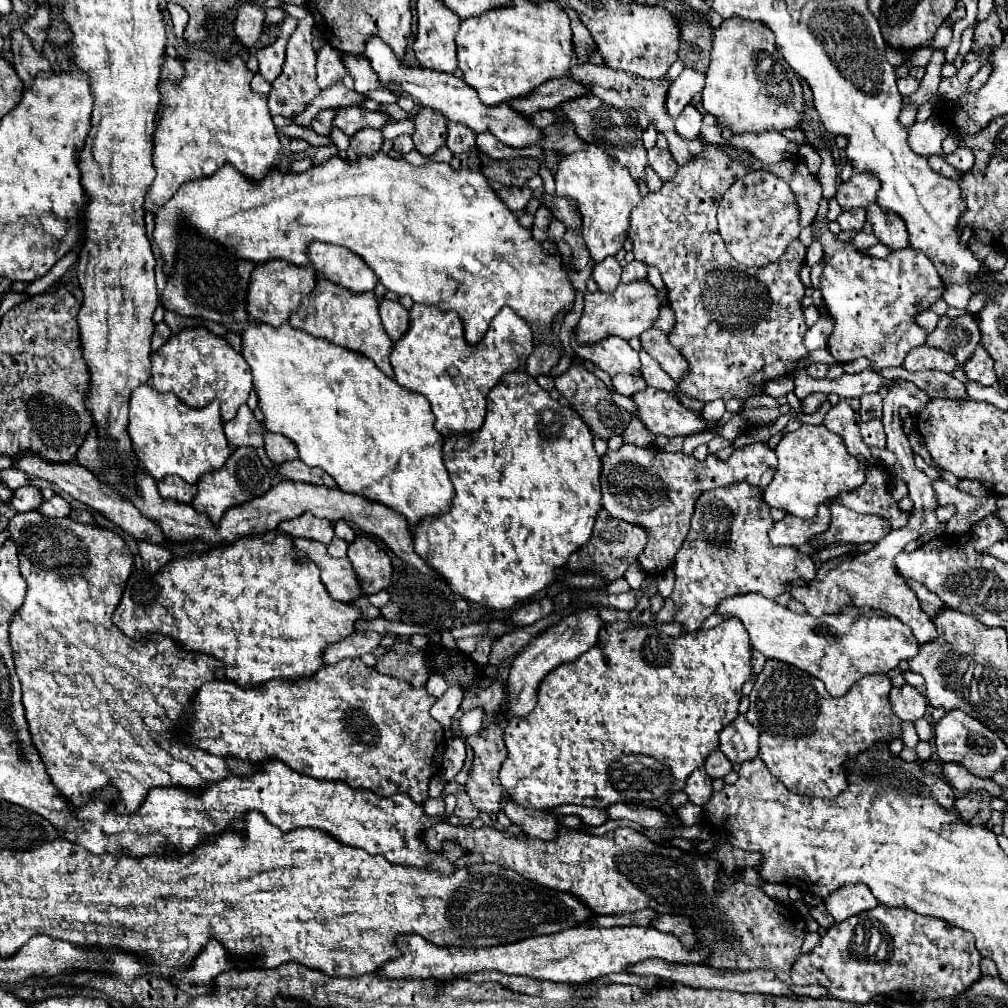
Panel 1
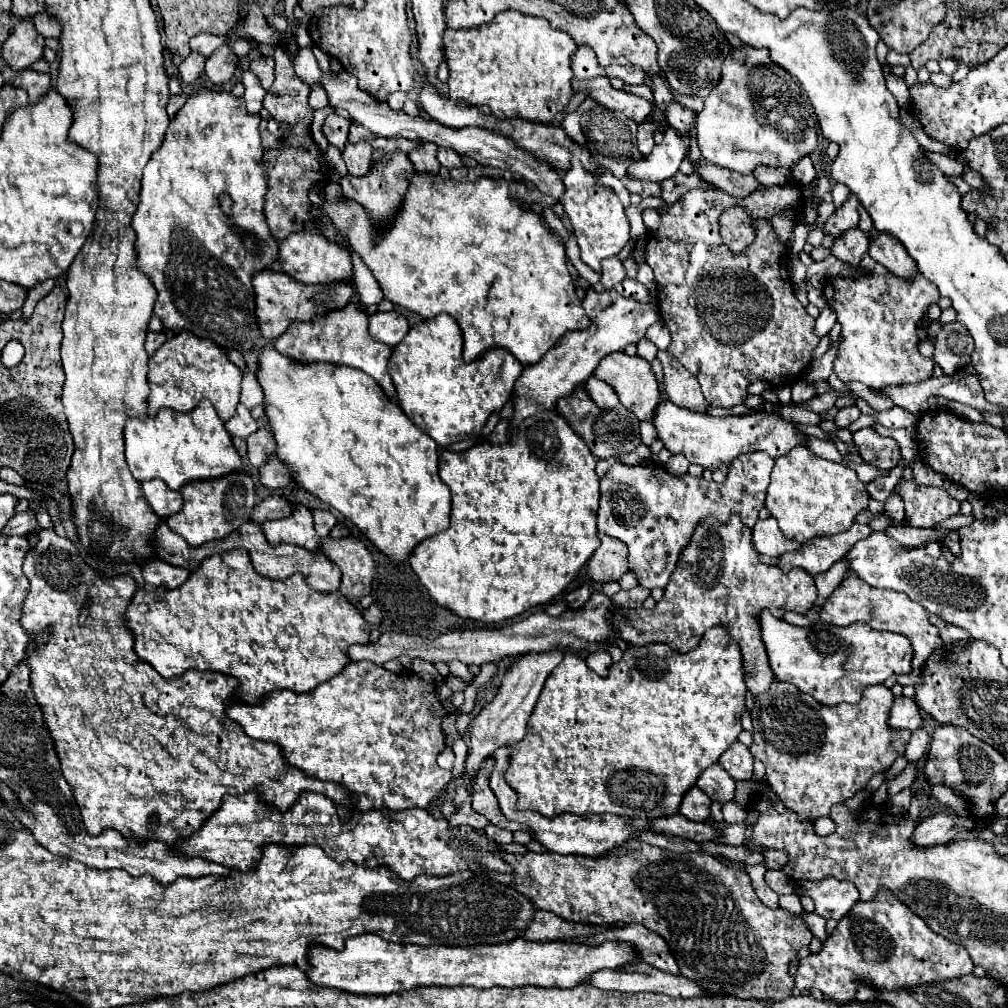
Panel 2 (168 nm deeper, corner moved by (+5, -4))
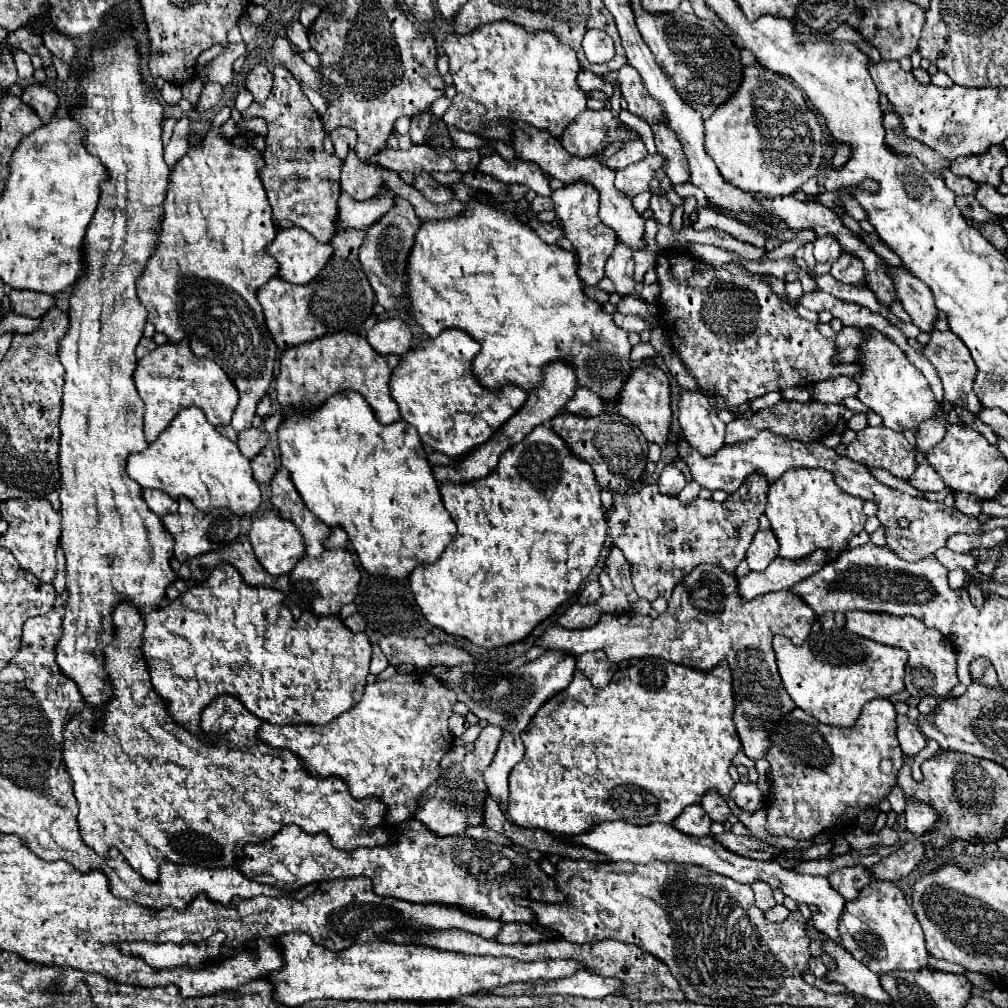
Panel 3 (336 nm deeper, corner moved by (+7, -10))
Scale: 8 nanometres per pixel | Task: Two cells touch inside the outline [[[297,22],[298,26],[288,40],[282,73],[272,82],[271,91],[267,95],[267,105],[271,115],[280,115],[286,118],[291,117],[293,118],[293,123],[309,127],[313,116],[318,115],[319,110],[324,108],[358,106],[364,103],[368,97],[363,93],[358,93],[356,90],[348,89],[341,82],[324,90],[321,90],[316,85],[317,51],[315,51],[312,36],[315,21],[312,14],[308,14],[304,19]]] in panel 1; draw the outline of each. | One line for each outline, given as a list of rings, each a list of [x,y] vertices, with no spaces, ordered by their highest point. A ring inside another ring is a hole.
[[[308,14],[304,19],[297,22],[298,26],[288,40],[282,73],[272,82],[271,91],[267,95],[269,113],[273,116],[297,117],[308,105],[312,104],[312,101],[320,96],[321,89],[316,85],[317,51],[315,51],[312,36],[315,21],[312,14]]]
[[[341,82],[321,90],[320,96],[312,101],[301,114],[293,118],[293,123],[299,126],[310,126],[313,116],[318,115],[319,110],[324,108],[338,108],[345,106],[358,106],[364,103],[368,97],[356,90],[348,89]]]

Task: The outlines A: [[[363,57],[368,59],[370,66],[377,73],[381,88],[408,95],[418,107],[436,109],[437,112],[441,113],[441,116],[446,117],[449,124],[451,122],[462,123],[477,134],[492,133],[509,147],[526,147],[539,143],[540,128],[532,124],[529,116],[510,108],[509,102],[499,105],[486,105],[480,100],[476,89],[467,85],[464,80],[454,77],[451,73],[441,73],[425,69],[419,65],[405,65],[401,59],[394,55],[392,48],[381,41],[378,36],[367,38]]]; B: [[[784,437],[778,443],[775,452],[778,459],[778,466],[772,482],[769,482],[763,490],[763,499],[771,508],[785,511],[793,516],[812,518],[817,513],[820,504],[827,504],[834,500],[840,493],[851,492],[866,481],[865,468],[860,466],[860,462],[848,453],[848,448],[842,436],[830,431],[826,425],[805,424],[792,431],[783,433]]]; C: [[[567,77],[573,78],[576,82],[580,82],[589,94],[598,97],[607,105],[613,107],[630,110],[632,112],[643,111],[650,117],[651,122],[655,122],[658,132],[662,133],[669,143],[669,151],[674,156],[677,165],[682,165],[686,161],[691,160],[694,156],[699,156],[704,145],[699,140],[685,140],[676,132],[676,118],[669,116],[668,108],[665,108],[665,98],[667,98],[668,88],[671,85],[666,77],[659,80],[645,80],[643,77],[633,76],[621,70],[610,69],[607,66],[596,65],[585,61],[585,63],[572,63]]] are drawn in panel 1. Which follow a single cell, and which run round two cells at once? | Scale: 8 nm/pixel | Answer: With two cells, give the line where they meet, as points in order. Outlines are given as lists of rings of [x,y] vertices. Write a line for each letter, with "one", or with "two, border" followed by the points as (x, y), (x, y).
A: one
B: one
C: one

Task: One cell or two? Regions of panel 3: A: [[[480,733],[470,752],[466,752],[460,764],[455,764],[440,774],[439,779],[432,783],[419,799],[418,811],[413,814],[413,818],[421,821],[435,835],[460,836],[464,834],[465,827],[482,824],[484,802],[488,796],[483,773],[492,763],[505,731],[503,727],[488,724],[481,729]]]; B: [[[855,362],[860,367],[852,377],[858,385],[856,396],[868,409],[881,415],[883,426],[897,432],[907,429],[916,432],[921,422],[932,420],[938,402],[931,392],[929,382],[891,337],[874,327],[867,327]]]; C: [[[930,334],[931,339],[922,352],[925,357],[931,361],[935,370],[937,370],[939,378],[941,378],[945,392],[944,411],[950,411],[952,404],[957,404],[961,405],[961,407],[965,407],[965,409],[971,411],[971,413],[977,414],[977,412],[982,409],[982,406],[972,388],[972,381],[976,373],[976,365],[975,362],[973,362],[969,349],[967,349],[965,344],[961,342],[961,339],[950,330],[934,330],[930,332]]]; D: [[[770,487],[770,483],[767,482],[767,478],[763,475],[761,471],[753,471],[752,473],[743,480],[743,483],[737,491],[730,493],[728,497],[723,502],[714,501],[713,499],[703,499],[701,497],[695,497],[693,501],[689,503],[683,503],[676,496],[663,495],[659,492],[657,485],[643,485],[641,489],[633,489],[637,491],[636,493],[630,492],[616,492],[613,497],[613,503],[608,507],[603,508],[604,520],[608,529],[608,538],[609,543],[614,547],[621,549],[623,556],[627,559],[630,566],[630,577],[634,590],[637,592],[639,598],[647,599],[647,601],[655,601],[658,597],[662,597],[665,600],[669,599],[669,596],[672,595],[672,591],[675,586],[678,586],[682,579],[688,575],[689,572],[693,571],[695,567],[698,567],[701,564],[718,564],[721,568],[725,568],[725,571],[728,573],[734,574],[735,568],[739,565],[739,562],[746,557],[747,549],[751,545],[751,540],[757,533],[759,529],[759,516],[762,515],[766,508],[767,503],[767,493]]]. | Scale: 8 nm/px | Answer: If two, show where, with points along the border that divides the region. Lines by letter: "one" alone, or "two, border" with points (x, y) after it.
A: one
B: one
C: one
D: one

